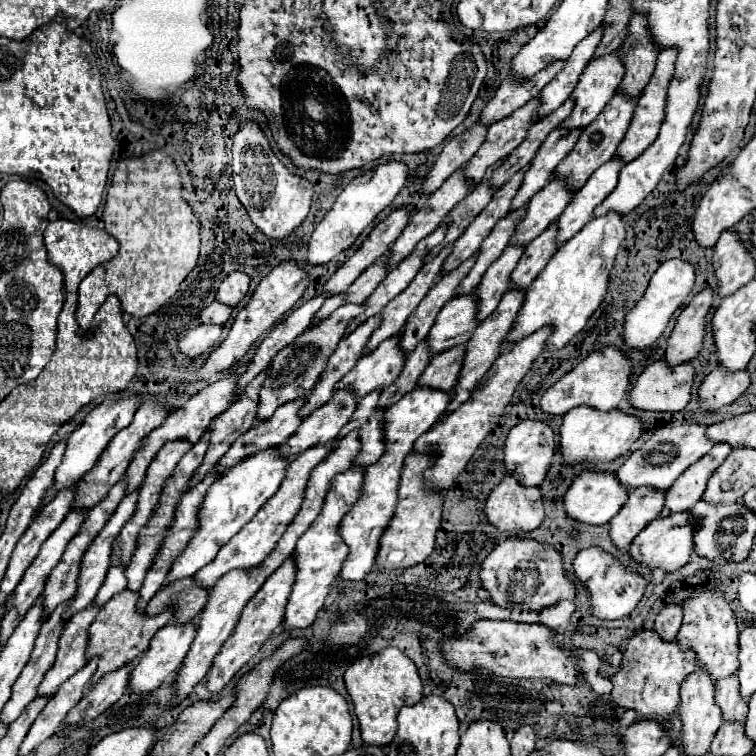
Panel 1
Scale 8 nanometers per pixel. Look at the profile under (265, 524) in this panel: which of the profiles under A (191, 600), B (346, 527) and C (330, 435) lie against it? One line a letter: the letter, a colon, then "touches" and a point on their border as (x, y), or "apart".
A: touches (199, 582)
B: apart
C: touches (312, 447)

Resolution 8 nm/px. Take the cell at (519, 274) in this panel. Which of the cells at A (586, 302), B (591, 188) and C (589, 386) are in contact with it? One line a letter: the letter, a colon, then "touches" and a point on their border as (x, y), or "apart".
A: touches (543, 268)
B: touches (558, 232)
C: apart

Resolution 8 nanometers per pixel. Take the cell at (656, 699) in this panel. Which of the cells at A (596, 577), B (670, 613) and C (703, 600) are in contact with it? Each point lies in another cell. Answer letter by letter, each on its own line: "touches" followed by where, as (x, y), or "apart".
A: apart
B: touches (662, 636)
C: touches (688, 648)

